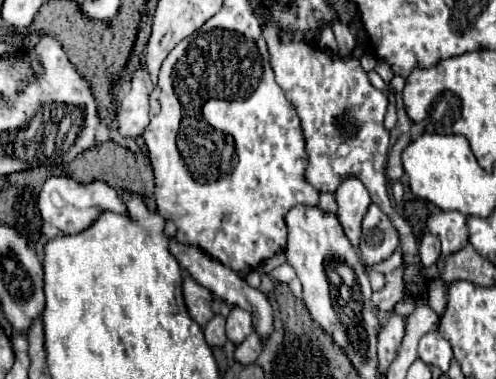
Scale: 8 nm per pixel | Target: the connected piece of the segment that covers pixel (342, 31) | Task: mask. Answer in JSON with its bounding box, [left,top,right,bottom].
[331,21,357,59]

